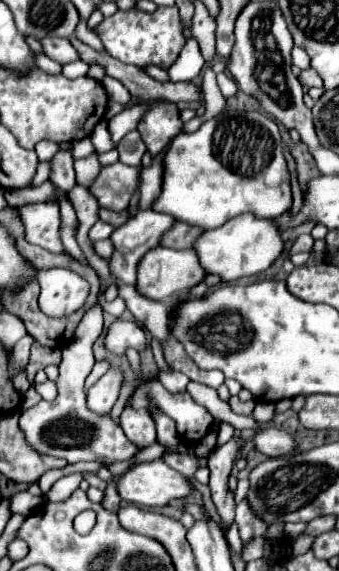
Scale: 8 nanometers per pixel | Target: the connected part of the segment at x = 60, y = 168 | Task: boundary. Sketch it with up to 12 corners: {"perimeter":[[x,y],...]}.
{"perimeter":[[72,149],[50,159],[50,177],[68,193],[76,185]]}

